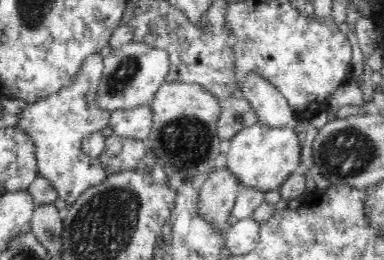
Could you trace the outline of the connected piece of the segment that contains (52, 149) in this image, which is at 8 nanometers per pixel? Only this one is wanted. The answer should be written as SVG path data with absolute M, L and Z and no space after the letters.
M100 53L89 55L78 68L74 79L61 90L48 94L47 98L28 106L19 114L17 125L23 127L37 143L38 176L51 181L59 191L59 198L73 206L79 196L92 186L101 184L109 172L99 157L91 157L83 151L83 138L109 125L111 114L102 108L99 86L103 82L104 58Z

